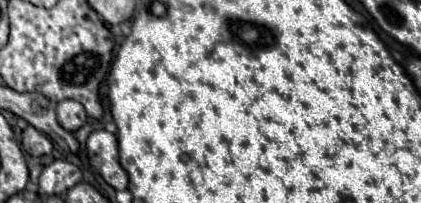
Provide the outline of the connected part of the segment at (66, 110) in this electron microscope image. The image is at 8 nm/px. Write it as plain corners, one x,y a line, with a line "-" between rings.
65,99
57,105
57,121
67,129
67,131
77,131
85,121
87,113
79,101

